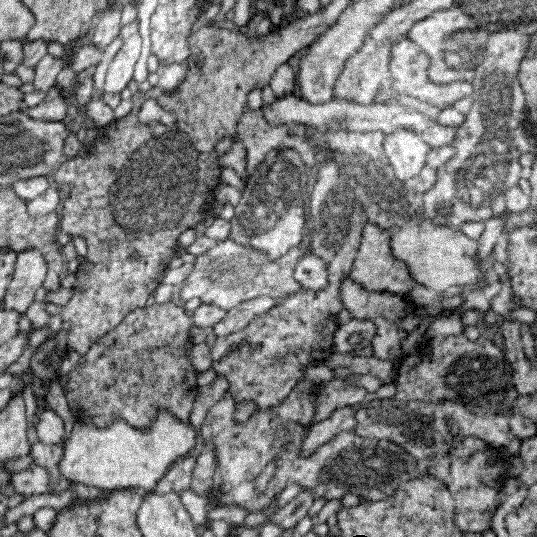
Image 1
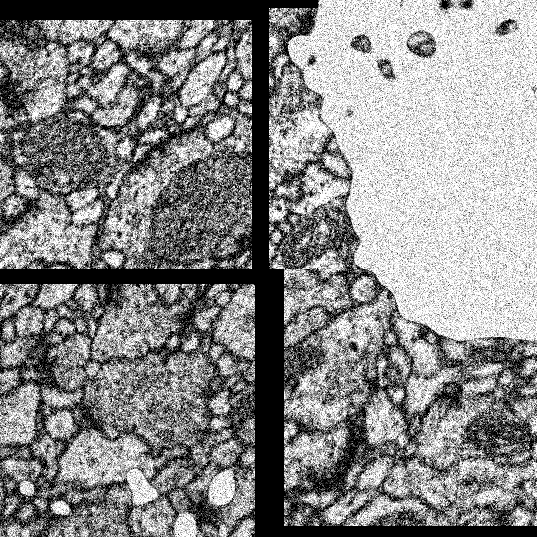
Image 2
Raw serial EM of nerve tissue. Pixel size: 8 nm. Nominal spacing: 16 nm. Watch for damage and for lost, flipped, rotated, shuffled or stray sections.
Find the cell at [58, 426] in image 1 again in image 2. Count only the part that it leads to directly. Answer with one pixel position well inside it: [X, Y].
[61, 425]

